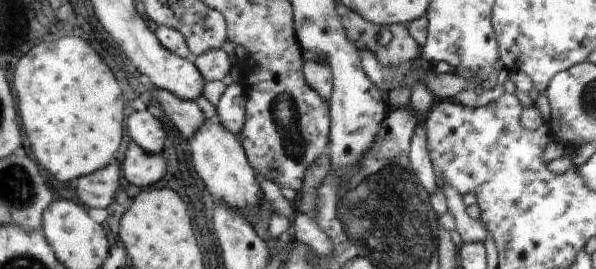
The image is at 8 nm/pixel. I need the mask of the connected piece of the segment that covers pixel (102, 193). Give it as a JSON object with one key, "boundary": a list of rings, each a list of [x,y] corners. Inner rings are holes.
{"boundary":[[[110,162],[105,168],[77,179],[77,194],[74,199],[89,208],[107,208],[119,188],[119,162]]]}

